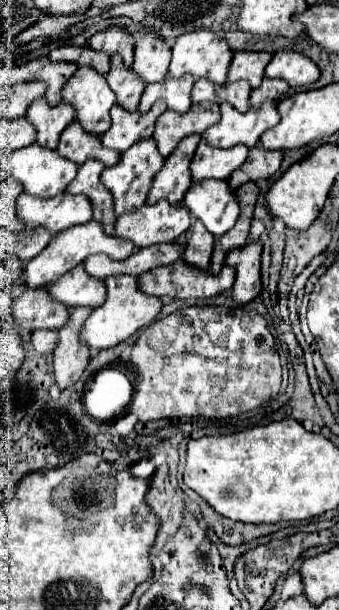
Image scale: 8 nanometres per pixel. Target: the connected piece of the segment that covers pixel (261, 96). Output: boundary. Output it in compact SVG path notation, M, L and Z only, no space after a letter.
M264 76L262 84L258 88L252 90L250 94L250 106L252 108L260 108L260 104L264 100L274 100L274 102L280 102L280 96L288 92L288 82L286 80L280 80L280 78L268 78Z

